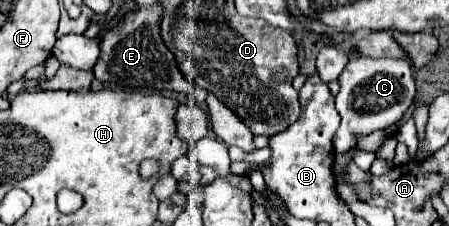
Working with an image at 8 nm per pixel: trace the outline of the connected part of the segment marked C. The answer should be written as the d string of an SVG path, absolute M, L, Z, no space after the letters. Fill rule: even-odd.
M350 59L338 81L340 91L336 95L336 109L342 117L340 129L334 137L334 149L338 153L346 153L354 147L354 135L368 135L394 125L414 103L416 87L412 65L404 59Z

